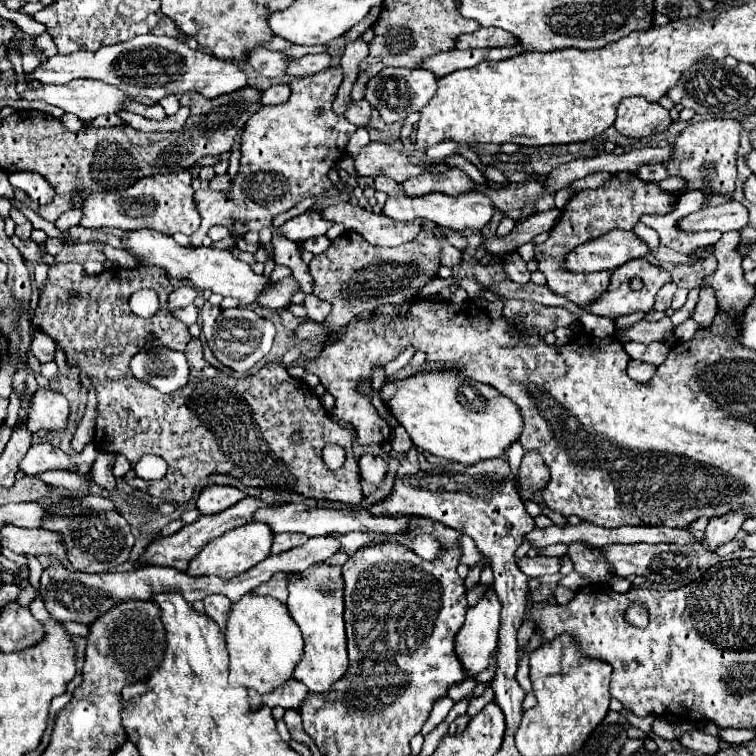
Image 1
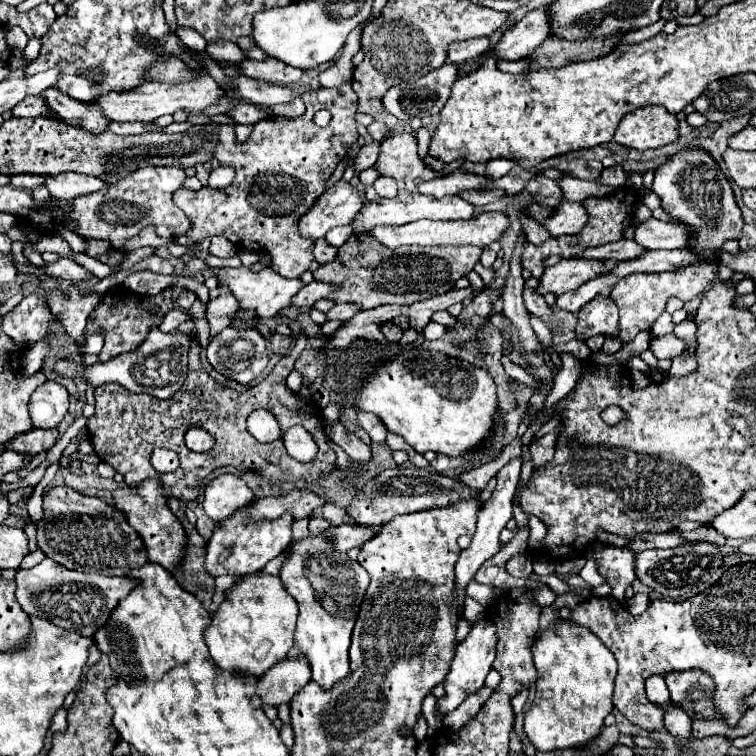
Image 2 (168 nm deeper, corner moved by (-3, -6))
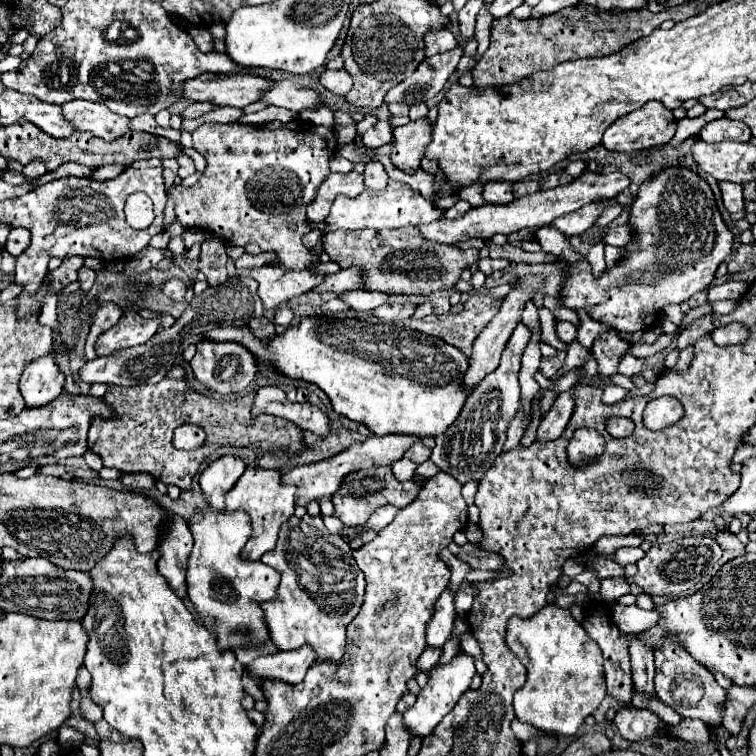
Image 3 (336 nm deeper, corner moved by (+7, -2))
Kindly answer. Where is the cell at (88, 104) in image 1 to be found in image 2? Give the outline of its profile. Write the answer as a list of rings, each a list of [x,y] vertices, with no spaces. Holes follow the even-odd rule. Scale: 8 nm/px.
[[[202,73],[202,77],[188,81],[188,83],[178,83],[178,85],[168,85],[168,83],[148,83],[140,85],[140,89],[132,89],[132,93],[108,93],[108,97],[98,97],[94,103],[98,103],[104,109],[104,115],[112,121],[154,121],[162,115],[174,113],[178,109],[186,113],[198,113],[204,111],[206,107],[214,105],[224,97],[224,91],[220,85],[208,75]]]

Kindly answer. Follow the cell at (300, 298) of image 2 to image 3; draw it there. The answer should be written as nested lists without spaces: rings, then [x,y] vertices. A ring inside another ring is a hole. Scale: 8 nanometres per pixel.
[[[356,267],[340,269],[334,275],[326,275],[324,281],[314,291],[318,291],[318,293],[324,293],[324,291],[344,293],[344,291],[350,291],[350,289],[360,289],[360,281],[362,281],[360,269],[356,269]]]

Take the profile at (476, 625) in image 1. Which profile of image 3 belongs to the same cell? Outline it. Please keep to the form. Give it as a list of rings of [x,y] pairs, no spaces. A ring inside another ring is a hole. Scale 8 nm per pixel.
[[[460,651],[452,661],[448,661],[446,665],[436,665],[430,669],[430,677],[426,687],[418,693],[418,701],[404,713],[404,723],[406,727],[418,735],[418,737],[426,737],[434,731],[434,727],[442,721],[442,717],[446,713],[452,711],[452,707],[458,703],[458,699],[468,691],[472,677],[476,675],[476,659],[470,657],[468,653]]]

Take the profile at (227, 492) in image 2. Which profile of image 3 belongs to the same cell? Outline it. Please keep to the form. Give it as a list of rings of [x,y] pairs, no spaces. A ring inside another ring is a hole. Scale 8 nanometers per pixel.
[[[224,455],[212,461],[200,475],[200,487],[202,487],[204,501],[218,511],[224,509],[224,495],[236,485],[244,469],[246,469],[244,461],[236,455]]]

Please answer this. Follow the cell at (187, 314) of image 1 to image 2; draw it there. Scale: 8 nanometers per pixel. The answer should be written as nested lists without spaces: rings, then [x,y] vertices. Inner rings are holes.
[[[172,309],[172,311],[168,311],[166,315],[164,315],[164,319],[162,319],[162,323],[160,323],[160,331],[164,331],[164,333],[168,333],[168,331],[176,331],[178,329],[178,325],[182,323],[182,321],[186,321],[188,319],[188,315],[182,311],[182,309]]]

